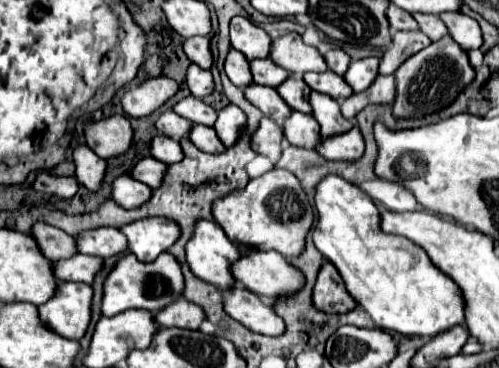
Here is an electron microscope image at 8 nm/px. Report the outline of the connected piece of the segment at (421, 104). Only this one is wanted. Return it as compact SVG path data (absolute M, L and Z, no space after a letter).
M445 36L441 42L433 42L415 56L411 56L397 72L397 96L393 102L395 118L421 118L431 112L439 112L447 108L465 86L469 86L475 78L475 70L469 64L467 52L457 46L451 36Z

